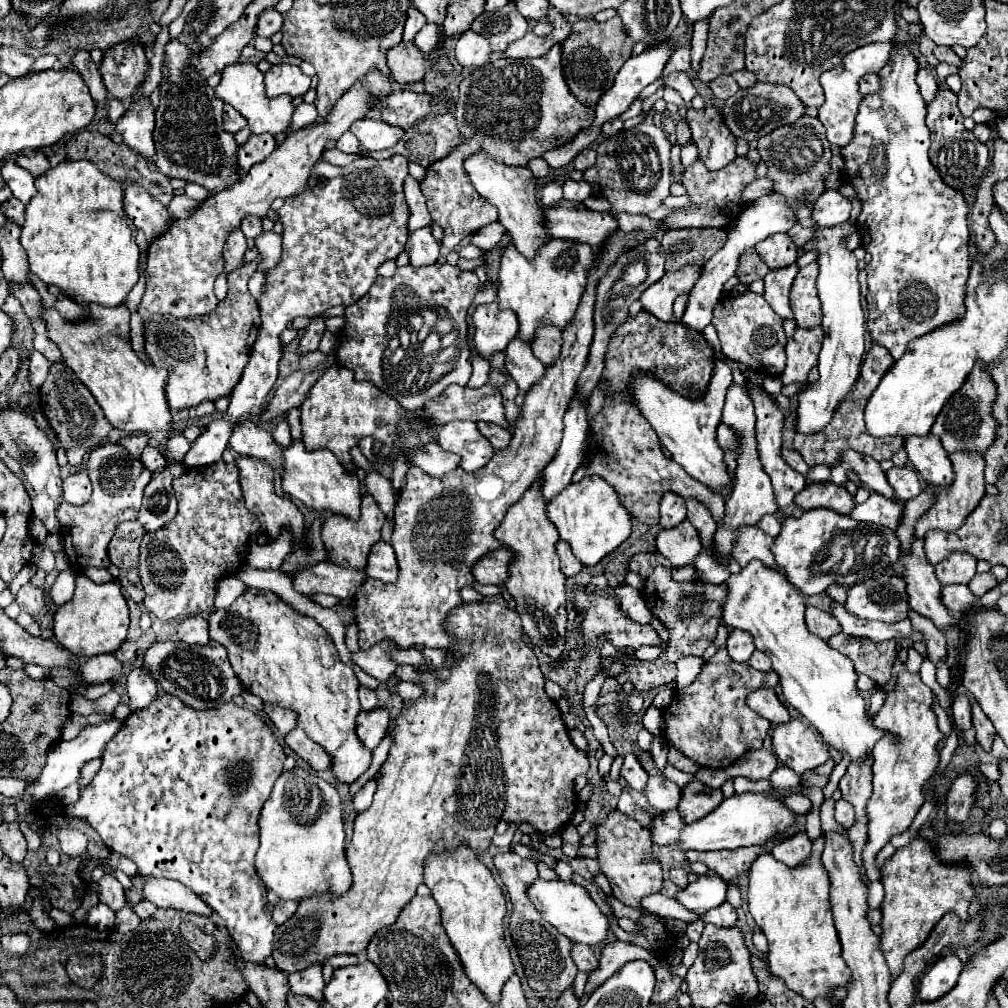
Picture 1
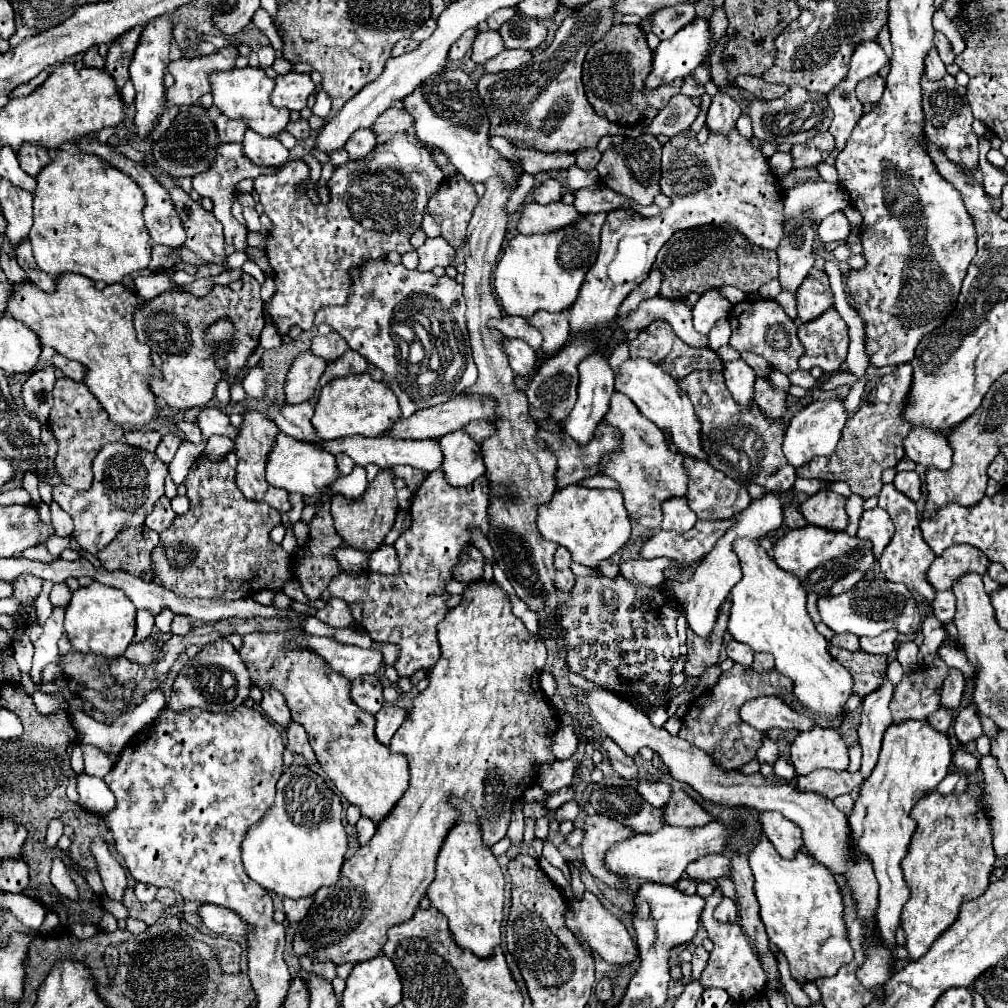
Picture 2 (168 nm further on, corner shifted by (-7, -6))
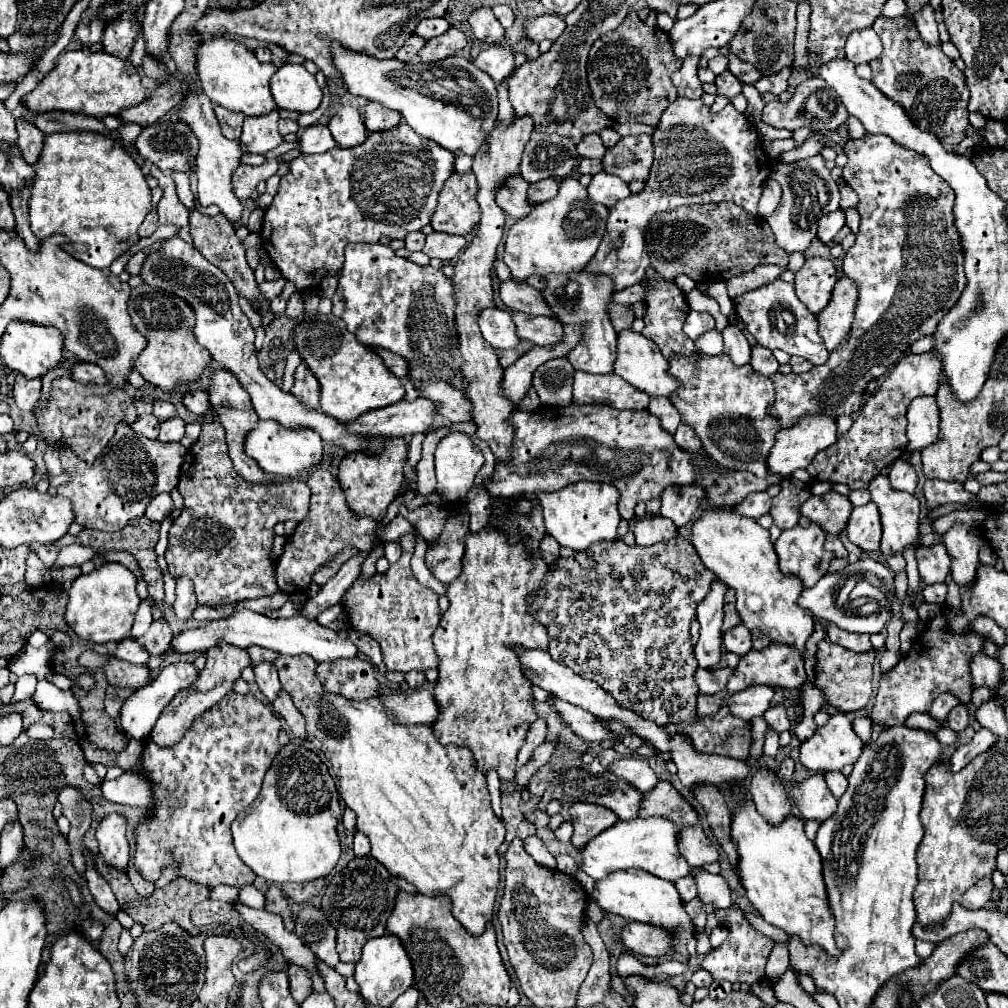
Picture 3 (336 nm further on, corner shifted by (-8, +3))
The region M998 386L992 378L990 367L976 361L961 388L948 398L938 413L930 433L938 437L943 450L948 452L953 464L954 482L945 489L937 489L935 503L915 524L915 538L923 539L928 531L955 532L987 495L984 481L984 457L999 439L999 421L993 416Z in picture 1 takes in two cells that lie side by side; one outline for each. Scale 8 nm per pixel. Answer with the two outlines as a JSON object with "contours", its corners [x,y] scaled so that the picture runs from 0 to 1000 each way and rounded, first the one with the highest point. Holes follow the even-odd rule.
{"contours":[[[[968,358],[953,385],[940,395],[931,410],[923,430],[931,434],[936,446],[943,449],[959,449],[977,453],[984,441],[991,436],[991,418],[985,413],[986,399],[990,393],[990,383],[984,375],[982,364]]],[[[943,449],[941,454],[945,460],[946,478],[940,484],[930,485],[927,502],[908,520],[908,534],[916,535],[921,527],[947,528],[955,522],[958,514],[979,491],[976,477],[976,453],[959,449]]]]}

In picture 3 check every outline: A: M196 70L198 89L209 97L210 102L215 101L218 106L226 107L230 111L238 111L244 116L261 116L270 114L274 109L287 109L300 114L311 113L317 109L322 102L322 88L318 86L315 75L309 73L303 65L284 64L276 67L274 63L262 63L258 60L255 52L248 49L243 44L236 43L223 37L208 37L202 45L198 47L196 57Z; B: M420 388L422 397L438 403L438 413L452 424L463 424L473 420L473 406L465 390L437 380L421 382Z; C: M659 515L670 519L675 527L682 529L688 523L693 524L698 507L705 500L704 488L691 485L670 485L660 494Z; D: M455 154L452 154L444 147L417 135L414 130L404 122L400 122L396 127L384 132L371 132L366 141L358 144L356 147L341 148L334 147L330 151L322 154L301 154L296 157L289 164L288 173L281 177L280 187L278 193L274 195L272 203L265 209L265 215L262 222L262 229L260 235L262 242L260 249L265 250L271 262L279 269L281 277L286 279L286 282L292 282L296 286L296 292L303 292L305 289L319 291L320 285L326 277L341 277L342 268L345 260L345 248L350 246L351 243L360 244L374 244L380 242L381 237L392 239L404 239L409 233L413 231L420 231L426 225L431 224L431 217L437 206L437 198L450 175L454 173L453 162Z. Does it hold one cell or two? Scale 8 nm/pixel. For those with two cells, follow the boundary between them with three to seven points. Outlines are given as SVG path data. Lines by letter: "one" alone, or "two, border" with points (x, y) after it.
A: two, border (279, 67), (270, 77), (269, 81), (271, 96), (277, 107)
B: one
C: one
D: one

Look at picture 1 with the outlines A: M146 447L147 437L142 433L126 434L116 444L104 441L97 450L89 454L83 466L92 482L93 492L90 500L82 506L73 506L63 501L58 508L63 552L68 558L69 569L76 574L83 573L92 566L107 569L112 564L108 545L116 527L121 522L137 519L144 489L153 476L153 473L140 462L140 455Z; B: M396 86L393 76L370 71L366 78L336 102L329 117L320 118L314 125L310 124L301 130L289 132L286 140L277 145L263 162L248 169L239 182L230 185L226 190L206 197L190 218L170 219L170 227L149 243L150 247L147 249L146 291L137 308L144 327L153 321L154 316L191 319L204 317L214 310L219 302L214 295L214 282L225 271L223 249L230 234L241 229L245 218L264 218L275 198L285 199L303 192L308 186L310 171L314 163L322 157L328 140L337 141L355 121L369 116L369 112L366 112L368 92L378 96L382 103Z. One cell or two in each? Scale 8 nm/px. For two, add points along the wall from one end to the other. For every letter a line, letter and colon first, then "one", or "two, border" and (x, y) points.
A: two, border (117, 443), (133, 458), (139, 460)
B: one

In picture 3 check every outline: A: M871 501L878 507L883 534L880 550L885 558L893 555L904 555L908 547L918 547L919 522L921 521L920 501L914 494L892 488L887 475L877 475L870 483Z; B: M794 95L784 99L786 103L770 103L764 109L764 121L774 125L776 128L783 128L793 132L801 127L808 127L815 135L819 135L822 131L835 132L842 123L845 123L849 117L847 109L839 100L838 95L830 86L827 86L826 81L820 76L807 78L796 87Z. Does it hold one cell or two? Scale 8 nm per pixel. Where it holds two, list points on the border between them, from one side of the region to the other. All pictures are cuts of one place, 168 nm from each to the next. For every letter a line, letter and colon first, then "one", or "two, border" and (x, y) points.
A: one
B: one

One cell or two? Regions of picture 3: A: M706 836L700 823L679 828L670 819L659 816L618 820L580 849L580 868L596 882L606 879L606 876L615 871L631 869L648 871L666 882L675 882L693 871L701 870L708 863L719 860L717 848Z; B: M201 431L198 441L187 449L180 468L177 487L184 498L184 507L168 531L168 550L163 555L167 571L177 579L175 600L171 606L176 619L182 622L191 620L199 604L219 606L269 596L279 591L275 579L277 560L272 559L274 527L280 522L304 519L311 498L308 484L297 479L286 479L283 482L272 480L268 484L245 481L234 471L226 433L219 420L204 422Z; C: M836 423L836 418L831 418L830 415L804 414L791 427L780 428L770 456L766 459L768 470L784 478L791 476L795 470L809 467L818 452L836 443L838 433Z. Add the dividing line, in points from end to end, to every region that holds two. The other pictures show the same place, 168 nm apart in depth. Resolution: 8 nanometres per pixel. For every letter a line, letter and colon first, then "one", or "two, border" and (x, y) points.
A: two, border (681, 828), (677, 836), (678, 849), (692, 871)
B: two, border (177, 579), (183, 576), (192, 583), (195, 598), (199, 603)
C: one

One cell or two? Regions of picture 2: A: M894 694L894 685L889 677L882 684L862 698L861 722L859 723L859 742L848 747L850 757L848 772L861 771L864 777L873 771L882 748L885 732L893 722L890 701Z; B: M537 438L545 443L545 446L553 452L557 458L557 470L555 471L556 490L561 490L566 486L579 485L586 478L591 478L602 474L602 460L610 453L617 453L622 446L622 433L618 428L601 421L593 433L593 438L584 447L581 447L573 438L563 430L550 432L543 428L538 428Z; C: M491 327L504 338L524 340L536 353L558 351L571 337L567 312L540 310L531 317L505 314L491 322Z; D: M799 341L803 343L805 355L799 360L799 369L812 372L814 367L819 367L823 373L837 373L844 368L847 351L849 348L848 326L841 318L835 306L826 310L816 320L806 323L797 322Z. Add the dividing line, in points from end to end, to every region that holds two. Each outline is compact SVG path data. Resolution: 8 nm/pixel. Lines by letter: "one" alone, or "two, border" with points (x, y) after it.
A: two, border (858, 742), (861, 748), (860, 770)
B: one
C: two, border (526, 317), (526, 320), (542, 336), (541, 350)
D: one

